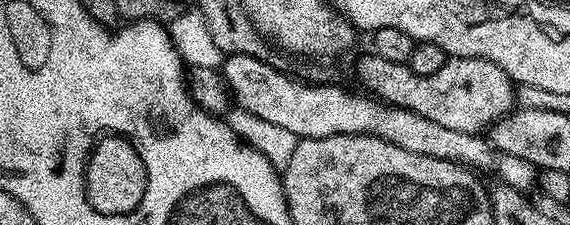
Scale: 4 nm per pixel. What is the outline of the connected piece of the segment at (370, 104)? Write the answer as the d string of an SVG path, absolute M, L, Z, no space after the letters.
M226 55L224 61L226 64L220 67L220 74L226 80L233 102L248 113L260 117L260 121L280 125L280 129L288 129L288 133L298 136L299 139L333 135L375 135L400 149L408 149L408 153L447 159L471 169L487 167L494 171L498 167L497 178L509 187L530 189L526 187L535 186L534 166L520 157L499 154L481 134L472 135L459 133L456 129L444 129L444 125L436 125L436 121L428 121L411 111L389 106L374 97L365 99L362 95L353 95L342 87L314 87L318 85L285 75L256 57Z

